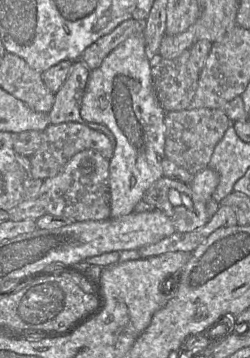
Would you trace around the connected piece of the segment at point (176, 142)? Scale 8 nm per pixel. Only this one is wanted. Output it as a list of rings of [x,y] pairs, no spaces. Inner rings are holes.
[[[188,108],[166,112],[164,123],[166,159],[195,174],[209,166],[214,148],[224,136],[231,121],[222,109]]]

